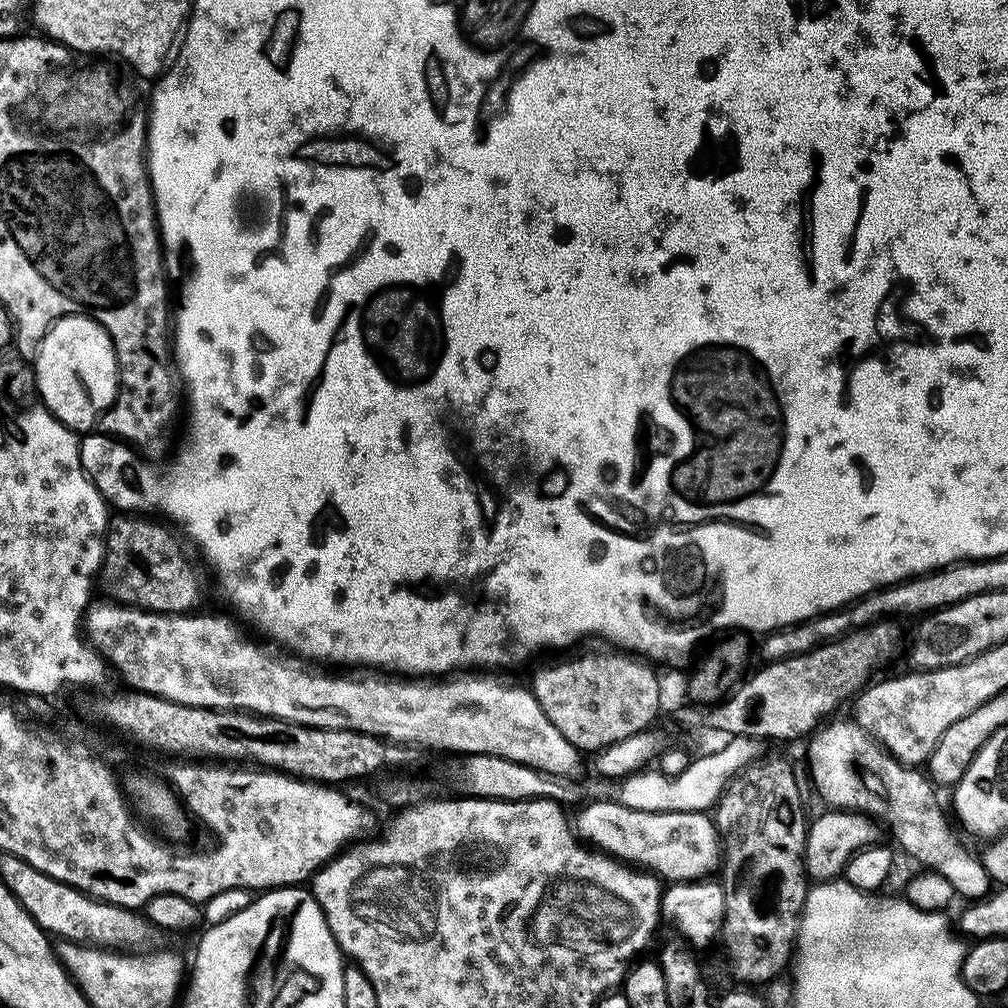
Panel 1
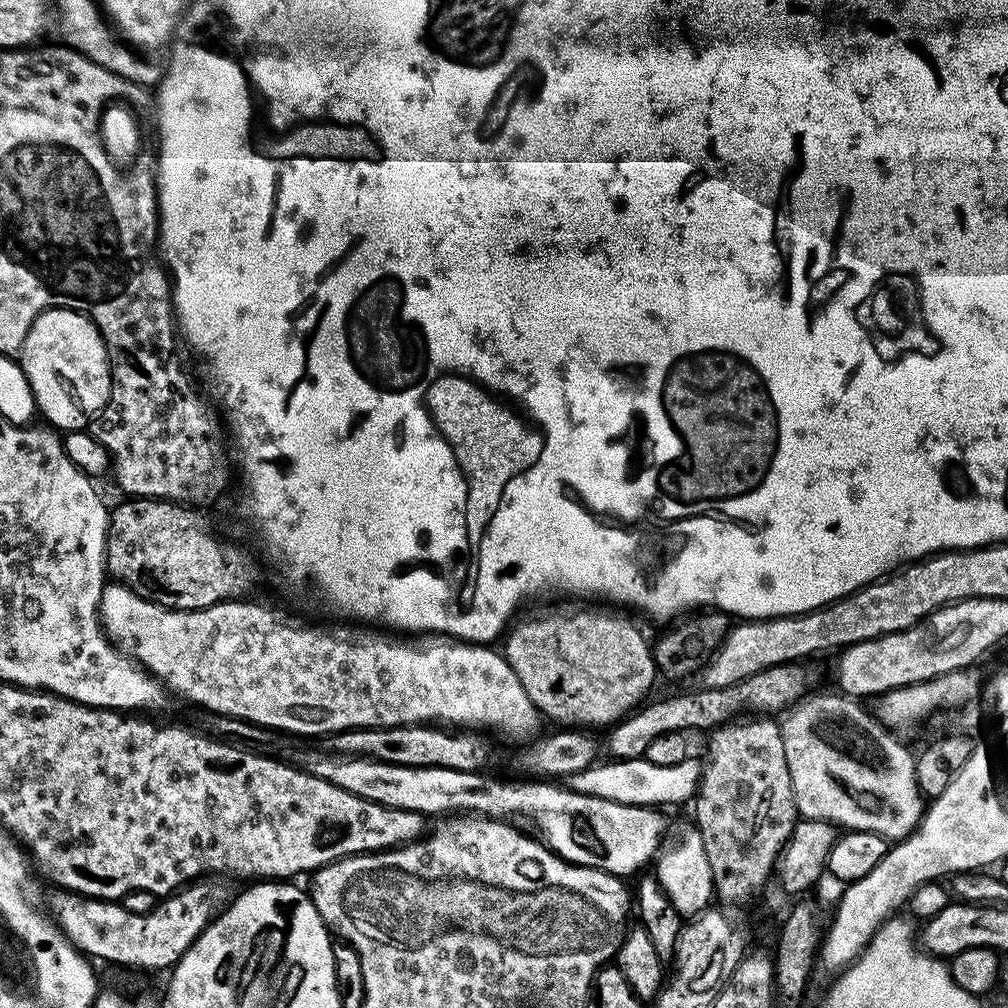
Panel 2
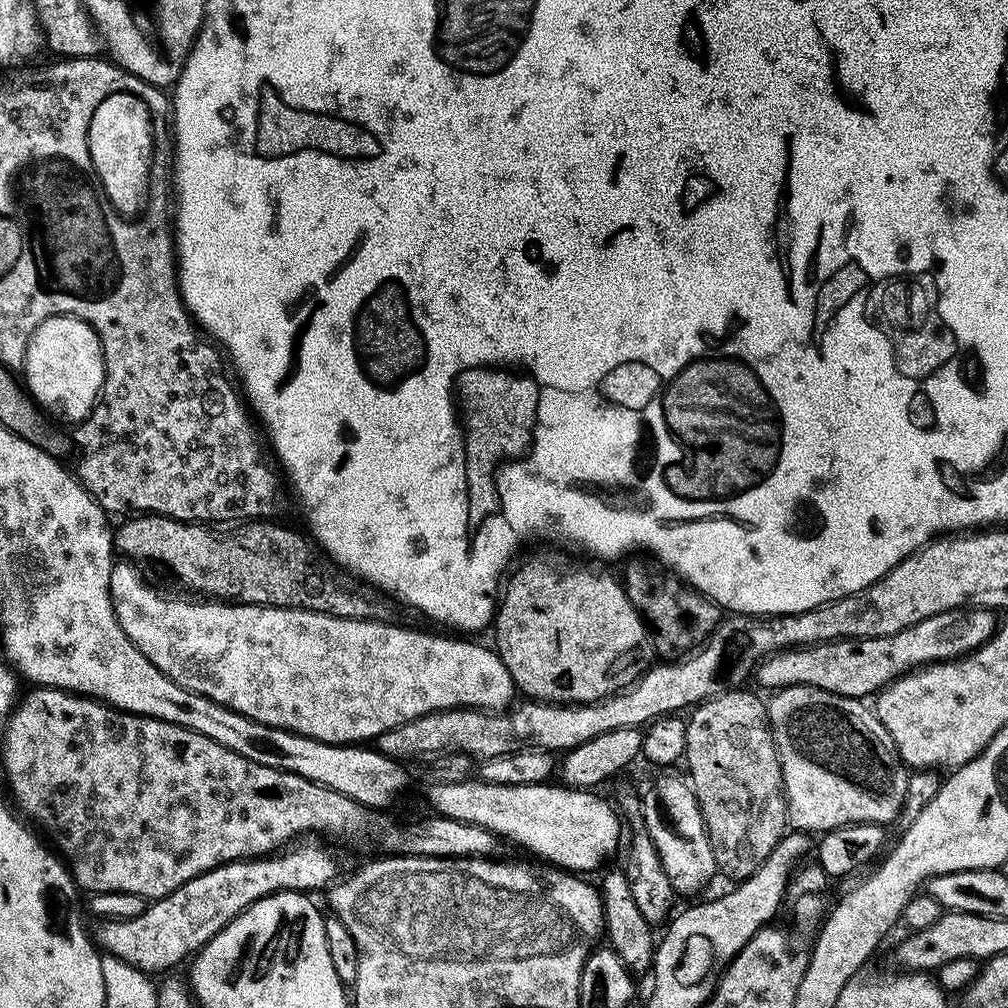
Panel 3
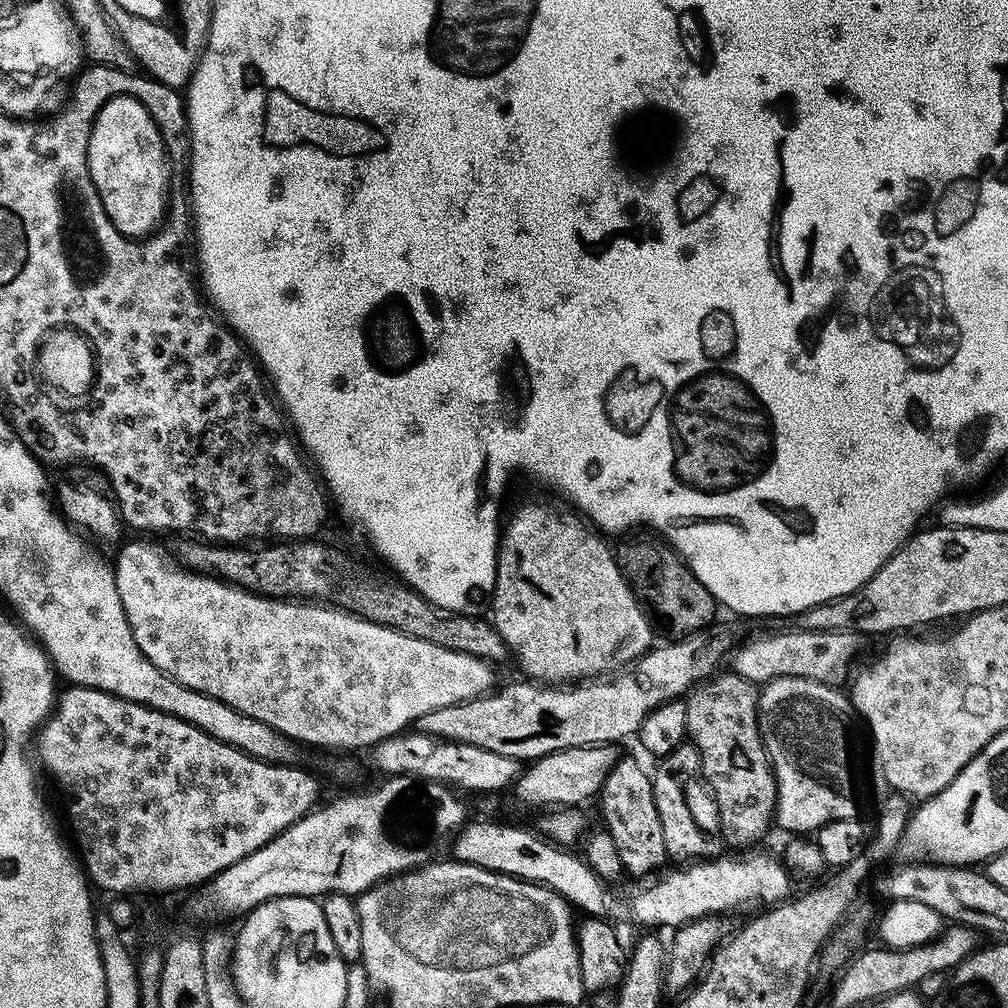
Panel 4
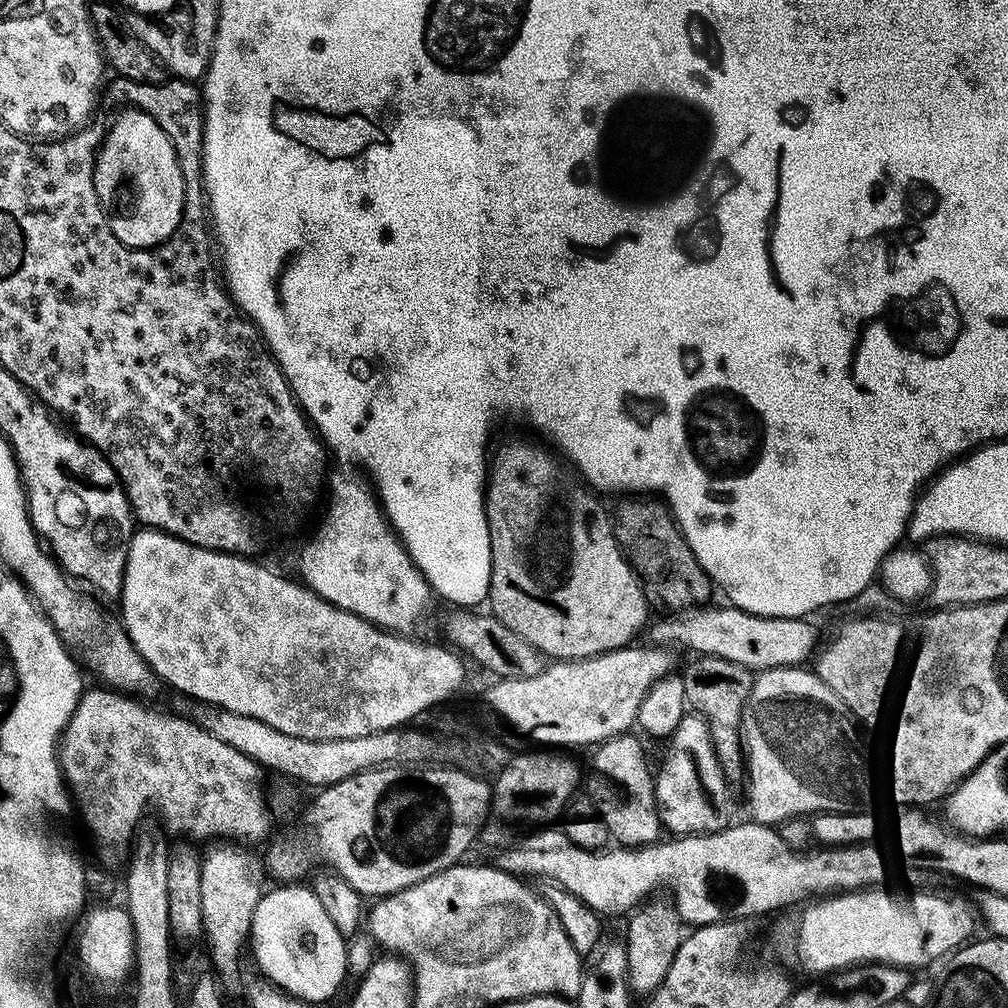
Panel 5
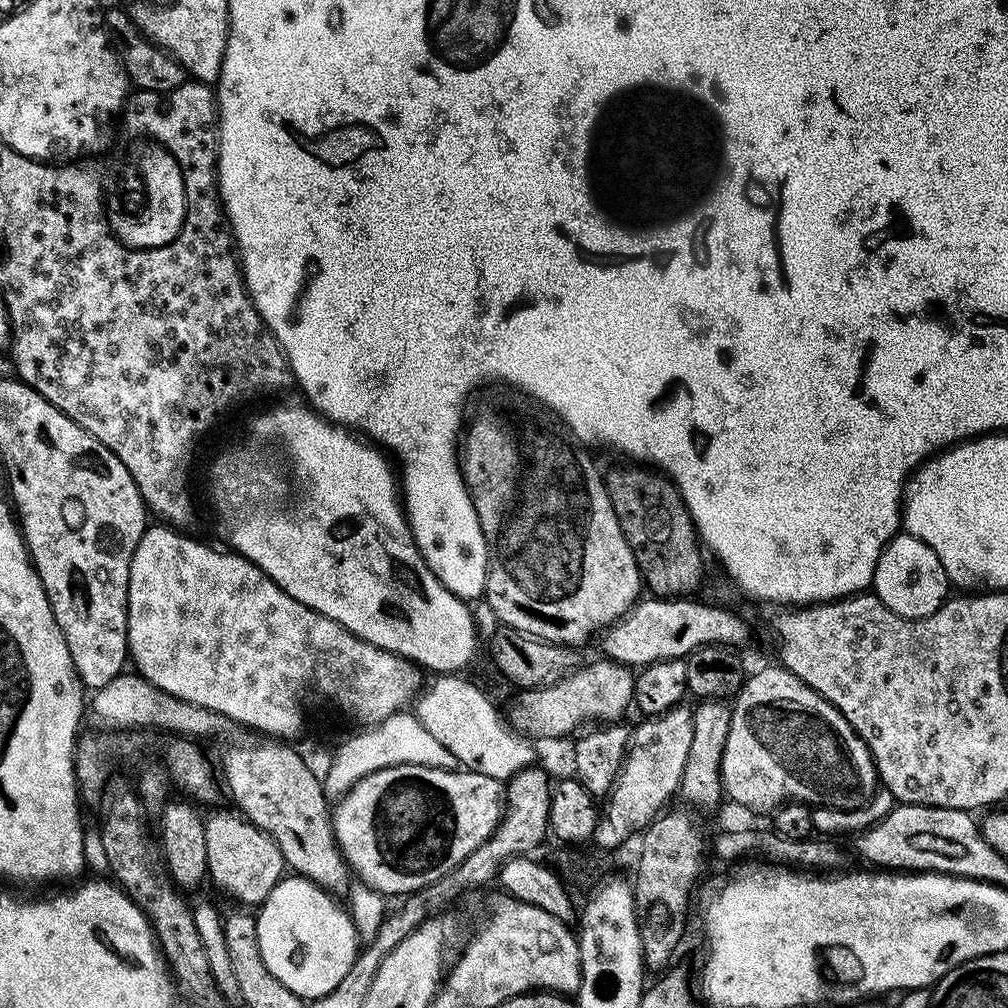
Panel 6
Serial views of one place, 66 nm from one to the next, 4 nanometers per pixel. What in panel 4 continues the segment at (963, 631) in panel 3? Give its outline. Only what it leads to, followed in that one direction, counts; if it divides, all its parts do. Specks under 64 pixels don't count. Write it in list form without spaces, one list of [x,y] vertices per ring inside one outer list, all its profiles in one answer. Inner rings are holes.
[[[793,626],[789,632],[768,632],[748,640],[736,653],[731,653],[730,668],[737,676],[763,686],[783,676],[810,678],[823,684],[839,685],[848,672],[848,663],[860,648],[861,637],[855,632],[819,632]],[[732,660],[732,664],[731,664]]]

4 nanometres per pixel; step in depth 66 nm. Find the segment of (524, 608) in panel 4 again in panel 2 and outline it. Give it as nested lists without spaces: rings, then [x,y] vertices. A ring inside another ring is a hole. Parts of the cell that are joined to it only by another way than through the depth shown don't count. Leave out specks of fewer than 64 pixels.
[[[544,616],[541,620],[524,620],[516,629],[514,628],[507,633],[508,641],[505,642],[504,648],[502,647],[502,655],[514,670],[514,674],[518,674],[518,682],[522,682],[530,702],[534,702],[536,711],[540,713],[541,717],[548,719],[549,716],[550,719],[557,720],[560,726],[571,726],[576,730],[604,727],[607,729],[609,726],[615,726],[633,715],[649,699],[649,697],[647,698],[648,691],[656,684],[658,669],[653,649],[644,641],[643,634],[630,621],[623,620],[620,616],[576,616],[573,620],[563,620],[560,616]]]

